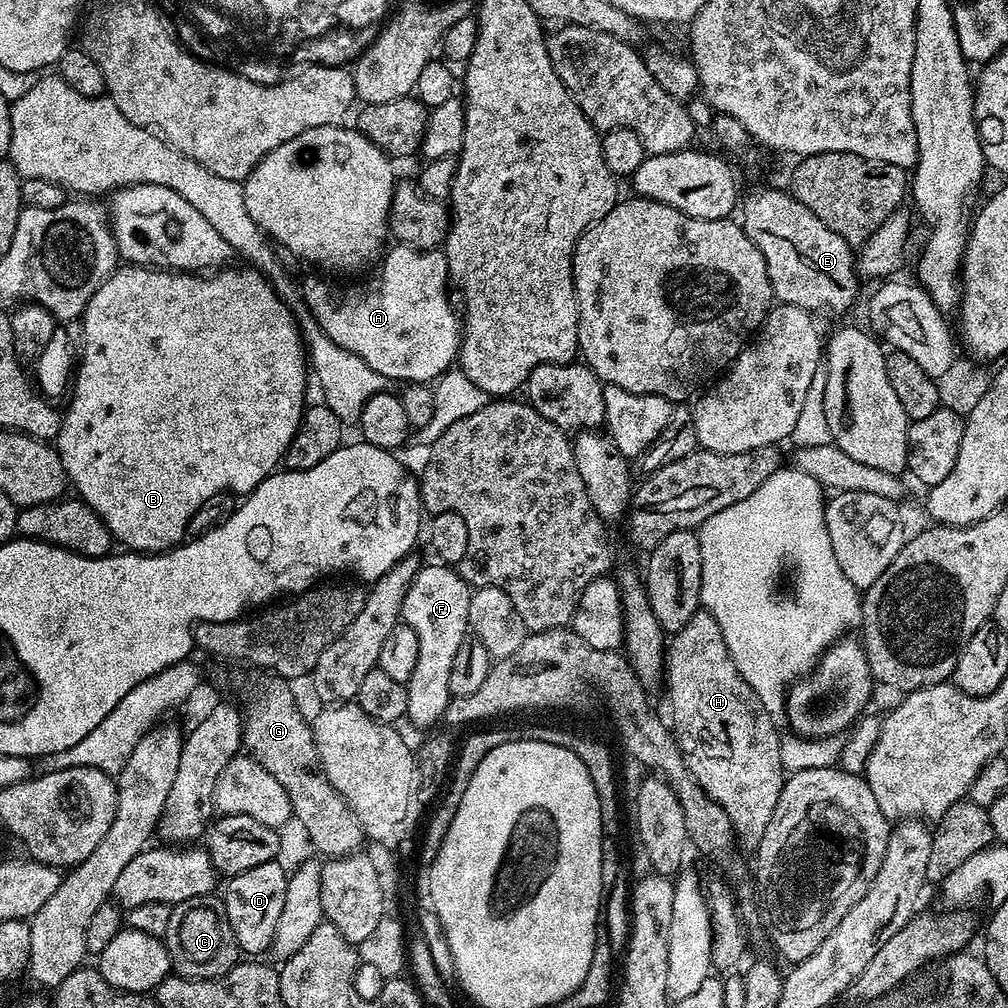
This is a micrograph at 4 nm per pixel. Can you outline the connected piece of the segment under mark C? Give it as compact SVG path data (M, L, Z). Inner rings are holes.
M216 894L173 904L166 943L172 959L172 972L185 976L187 980L218 978L242 960L234 930L230 930L230 922L226 918L224 901Z

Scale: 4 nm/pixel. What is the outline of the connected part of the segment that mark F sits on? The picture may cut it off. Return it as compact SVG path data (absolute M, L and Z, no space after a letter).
M432 562L429 568L428 565L421 567L406 594L403 623L408 624L414 634L418 634L423 663L440 671L440 680L426 681L424 692L409 691L406 720L416 728L428 728L436 723L439 725L444 719L448 701L453 697L450 690L450 666L454 666L454 654L458 654L458 646L462 646L470 632L468 615L472 594L473 589L461 578L455 567L439 562Z

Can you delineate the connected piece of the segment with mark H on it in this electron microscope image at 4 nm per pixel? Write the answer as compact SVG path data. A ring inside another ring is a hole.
M701 610L694 613L690 622L686 622L686 626L682 626L682 630L678 630L671 637L666 648L666 688L667 684L668 704L672 707L670 728L676 737L676 745L679 746L680 753L684 756L690 774L700 783L704 793L714 802L718 802L718 806L722 806L722 810L726 810L730 822L736 828L739 847L755 850L762 842L762 834L766 834L766 825L774 814L774 806L778 806L778 798L782 794L782 786L786 779L786 769L782 766L782 750L780 749L782 732L776 729L777 721L768 713L766 706L762 706L762 698L758 698L758 694L754 694L754 690L750 690L750 682L746 682L746 678L742 678L742 674L738 674L738 666L734 666L734 658L730 658L730 650L726 650L726 638L722 638L722 630L718 626L718 622L708 612Z

